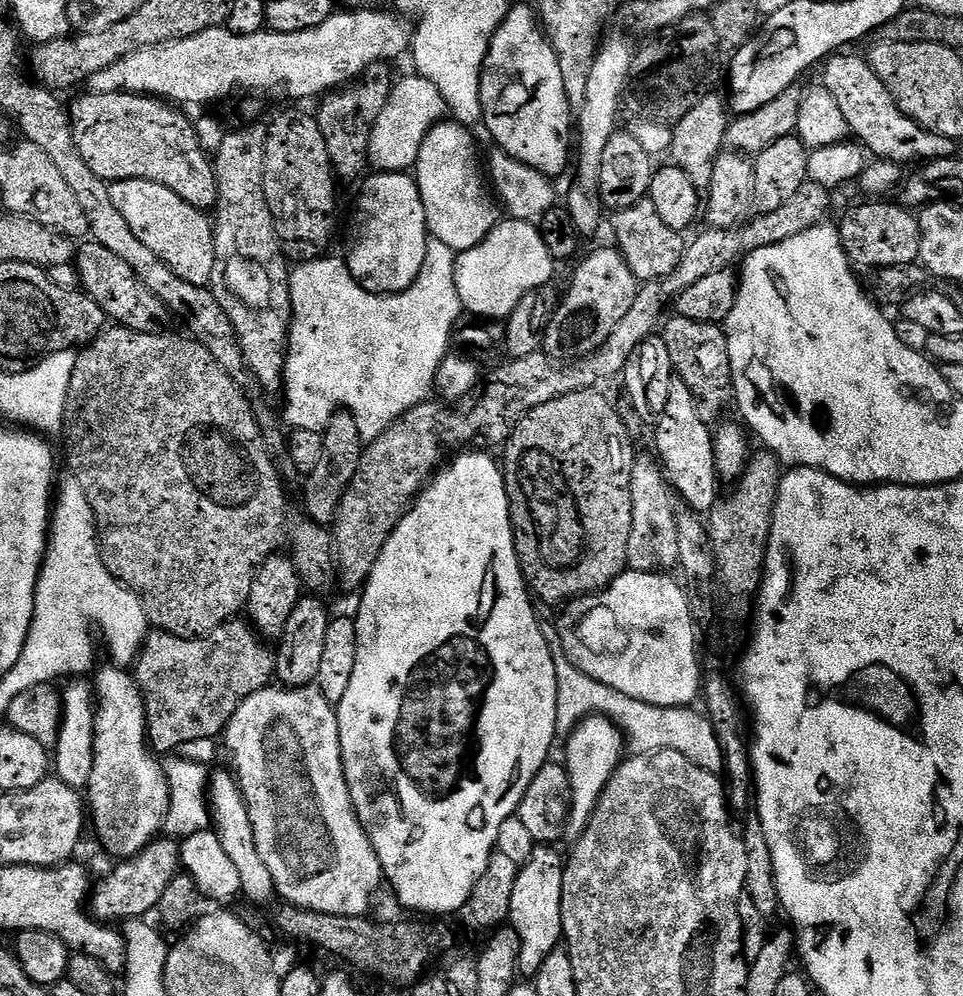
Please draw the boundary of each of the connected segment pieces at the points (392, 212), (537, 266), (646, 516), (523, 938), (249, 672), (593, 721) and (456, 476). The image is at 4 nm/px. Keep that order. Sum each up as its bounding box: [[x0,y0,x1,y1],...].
[[346,172,430,296],[456,218,552,318],[626,455,679,573],[510,846,566,978],[134,618,275,754],[566,716,626,838],[336,450,558,912]]

